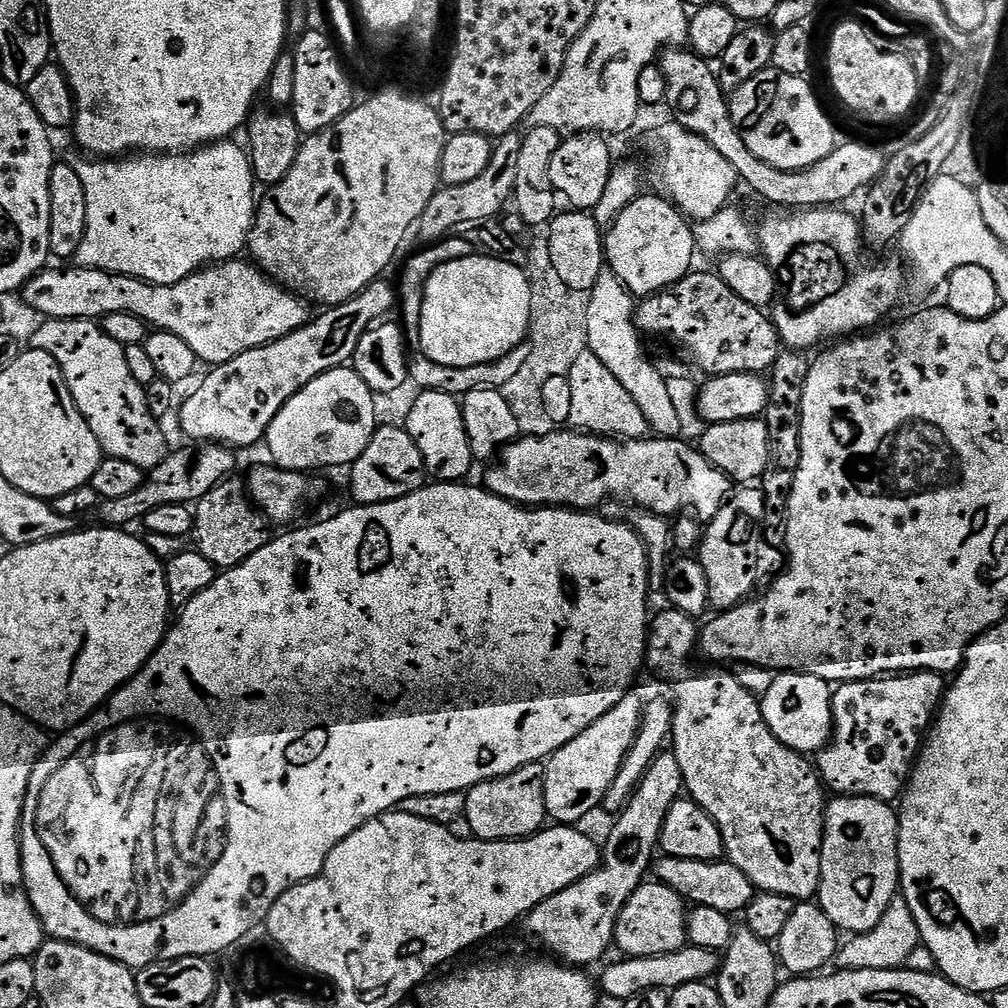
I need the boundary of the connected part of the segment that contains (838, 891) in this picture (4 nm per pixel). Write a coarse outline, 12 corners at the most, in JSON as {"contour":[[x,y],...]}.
{"contour":[[836,796],[818,903],[869,932],[900,887],[898,812]]}

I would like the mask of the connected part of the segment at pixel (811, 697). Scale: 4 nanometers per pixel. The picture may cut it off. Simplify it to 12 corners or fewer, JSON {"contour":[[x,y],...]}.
{"contour":[[773,675],[760,700],[787,748],[816,754],[832,730],[829,681]]}

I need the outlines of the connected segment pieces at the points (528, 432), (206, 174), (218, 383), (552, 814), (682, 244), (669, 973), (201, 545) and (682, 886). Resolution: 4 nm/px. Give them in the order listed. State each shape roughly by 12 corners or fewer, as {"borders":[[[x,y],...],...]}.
{"borders":[[[547,239],[530,244],[530,343],[502,389],[521,433],[554,430],[542,386],[588,347]],[[249,153],[75,161],[75,263],[177,284],[239,257]],[[381,278],[217,364],[178,408],[192,442],[265,439],[398,304]],[[633,690],[548,757],[547,819],[604,803],[644,717]],[[650,192],[605,233],[605,261],[636,298],[693,269],[695,231]],[[691,946],[620,958],[598,988],[623,1002],[720,971],[717,953]],[[223,480],[194,505],[191,543],[227,570],[270,539],[245,481]],[[664,856],[654,876],[689,905],[743,913],[758,895],[724,858]]]}

